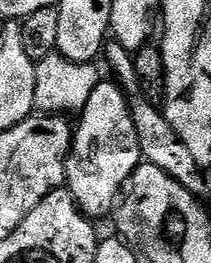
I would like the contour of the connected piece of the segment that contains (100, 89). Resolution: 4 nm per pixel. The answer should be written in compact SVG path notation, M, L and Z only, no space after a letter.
M99 81L92 97L88 97L88 105L80 112L82 120L74 127L74 141L66 159L65 186L82 212L94 221L104 218L113 207L115 210L130 175L142 161L129 99L117 82L108 81Z

